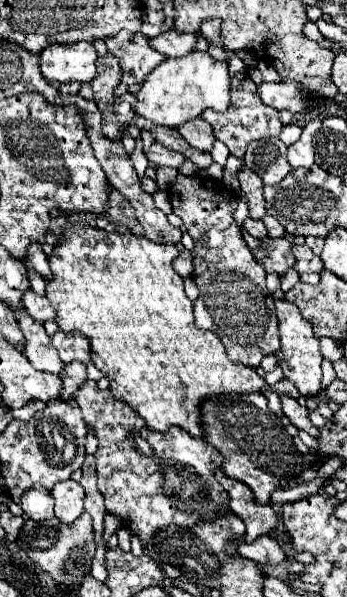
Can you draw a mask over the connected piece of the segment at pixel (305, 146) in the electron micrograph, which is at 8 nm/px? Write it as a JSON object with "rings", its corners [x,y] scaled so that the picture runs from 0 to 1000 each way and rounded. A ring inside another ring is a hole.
{"rings":[[[911,196],[905,203],[893,203],[876,219],[870,229],[830,246],[830,266],[841,283],[853,280],[899,280],[905,276],[905,246],[899,246],[899,229],[911,226],[911,219],[922,216],[922,199]]]}

